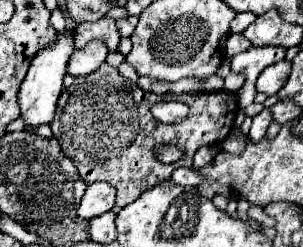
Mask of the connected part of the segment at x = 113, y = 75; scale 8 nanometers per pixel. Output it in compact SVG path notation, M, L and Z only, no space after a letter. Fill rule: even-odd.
M104 63L92 75L76 77L72 87L64 89L58 99L56 119L50 123L54 137L58 139L64 155L78 167L86 183L108 181L112 187L116 187L118 207L136 201L142 191L170 179L174 169L192 167L192 157L200 147L210 143L220 145L234 129L238 103L236 95L230 91L192 93L190 113L180 125L164 125L152 117L150 107L162 99L190 105L190 95L154 95L142 91L108 63ZM158 145L180 147L184 157L164 165L162 161L156 161Z

